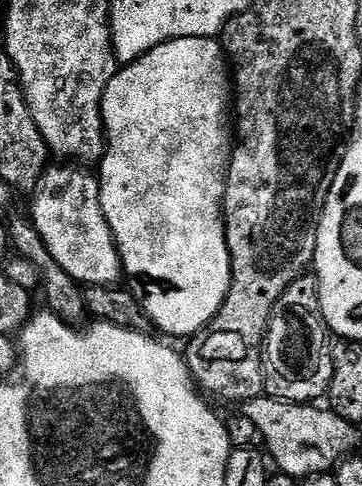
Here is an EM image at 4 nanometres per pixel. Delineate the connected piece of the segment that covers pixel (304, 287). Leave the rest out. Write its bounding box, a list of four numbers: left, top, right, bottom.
[263,273,333,405]

